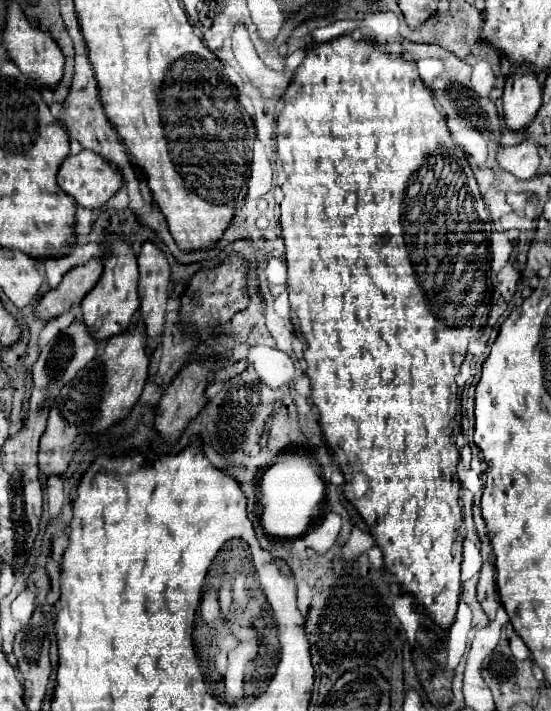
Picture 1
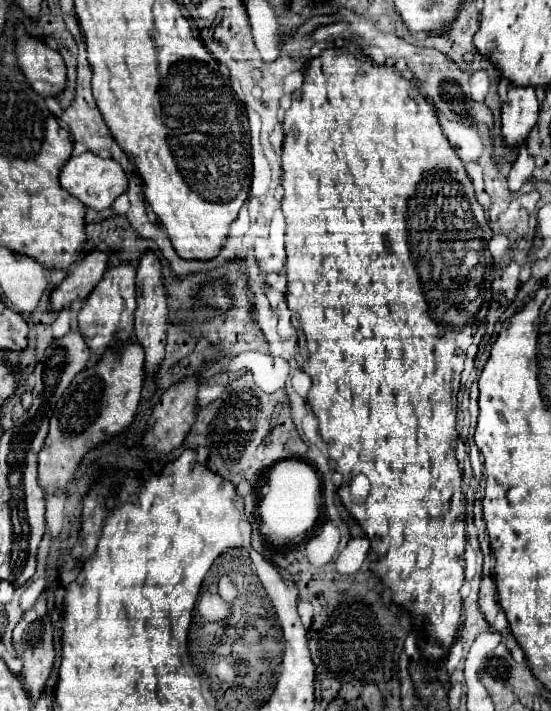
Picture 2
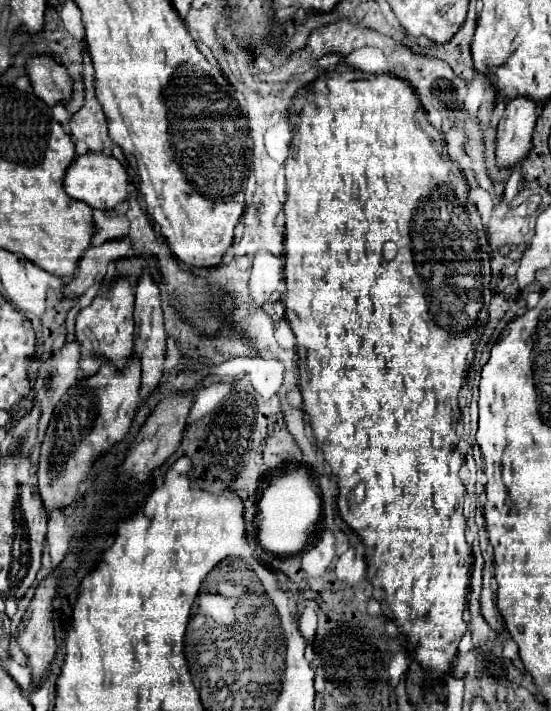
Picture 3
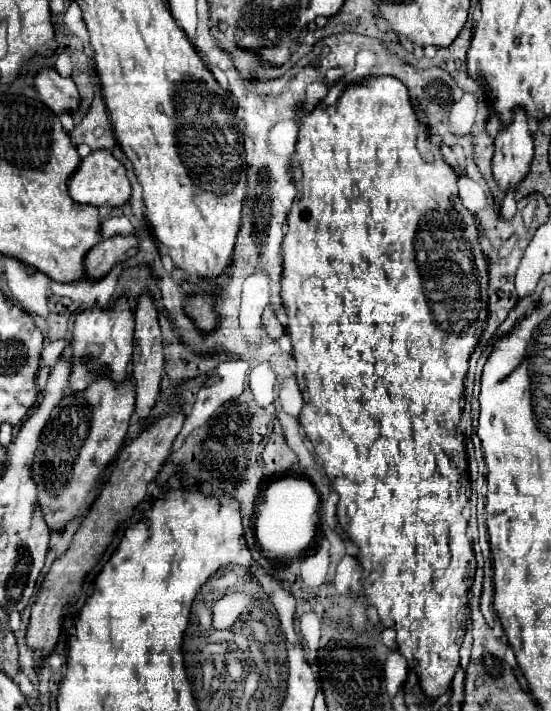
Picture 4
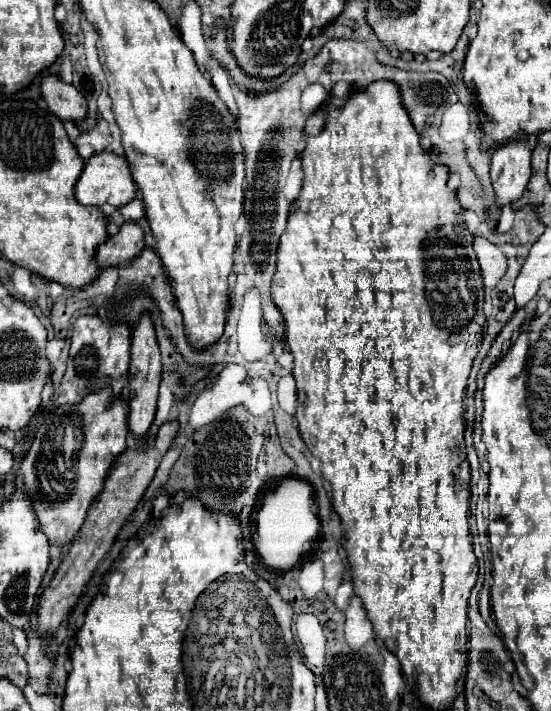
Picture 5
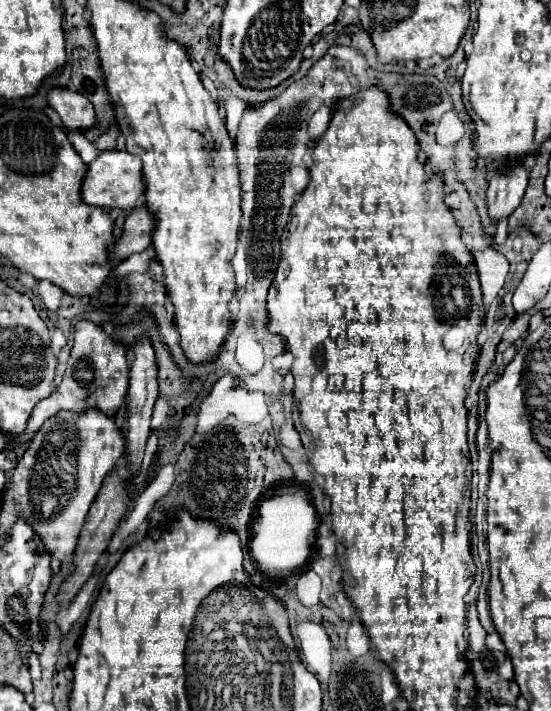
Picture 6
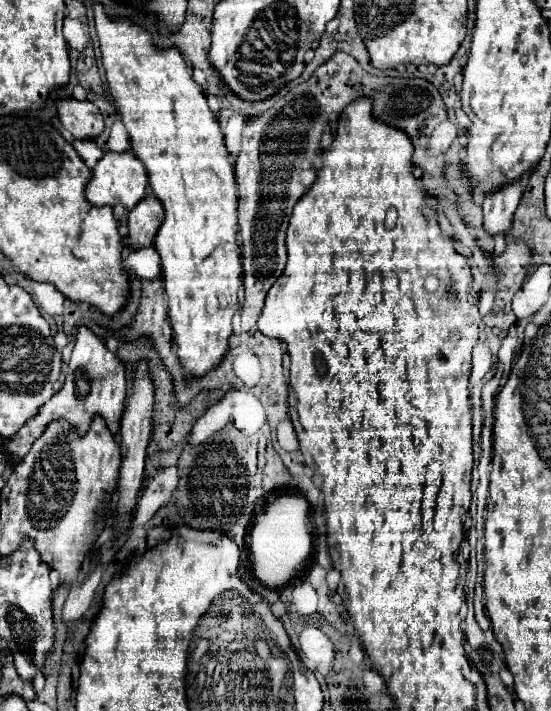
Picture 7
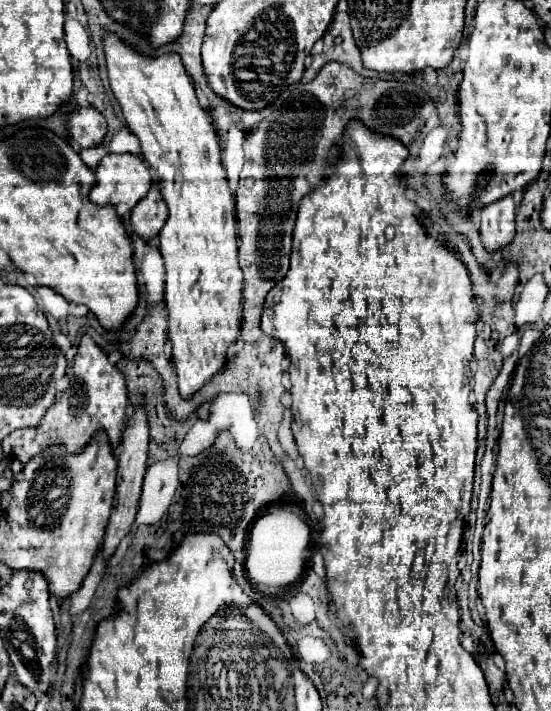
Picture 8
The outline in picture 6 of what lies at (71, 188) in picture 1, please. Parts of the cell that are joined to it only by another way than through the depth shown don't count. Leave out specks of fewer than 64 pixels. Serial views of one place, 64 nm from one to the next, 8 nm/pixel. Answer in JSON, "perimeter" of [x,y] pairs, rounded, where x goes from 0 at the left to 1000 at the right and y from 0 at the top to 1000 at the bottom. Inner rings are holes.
{"perimeter":[[[218,211],[181,214],[181,219],[160,233],[160,245],[149,256],[149,281],[160,284],[163,290],[240,295],[240,293],[247,293],[258,273],[261,273],[258,228],[250,219],[240,219],[240,217],[218,214]]]}

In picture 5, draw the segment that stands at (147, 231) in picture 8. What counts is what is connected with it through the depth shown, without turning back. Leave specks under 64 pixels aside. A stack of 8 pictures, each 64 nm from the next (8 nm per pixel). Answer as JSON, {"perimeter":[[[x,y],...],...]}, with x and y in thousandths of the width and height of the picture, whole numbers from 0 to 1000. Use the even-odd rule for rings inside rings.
{"perimeter":[[[225,312],[211,332],[200,332],[196,340],[181,343],[174,366],[185,377],[207,371],[214,374],[225,366],[240,366],[261,352],[261,321],[250,312]]]}

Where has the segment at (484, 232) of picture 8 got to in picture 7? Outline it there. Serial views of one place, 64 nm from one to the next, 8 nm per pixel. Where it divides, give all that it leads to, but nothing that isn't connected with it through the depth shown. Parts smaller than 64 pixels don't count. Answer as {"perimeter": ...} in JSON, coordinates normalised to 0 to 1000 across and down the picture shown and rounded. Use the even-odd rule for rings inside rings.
{"perimeter":[[[944,256],[918,259],[915,264],[900,267],[897,273],[886,273],[878,278],[878,323],[889,332],[904,329],[922,329],[929,321],[929,307],[940,293],[940,284],[947,278]]]}

